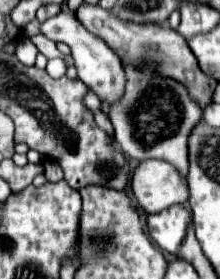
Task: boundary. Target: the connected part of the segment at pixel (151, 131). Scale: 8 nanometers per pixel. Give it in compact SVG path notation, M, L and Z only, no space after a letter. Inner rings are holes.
M125 66L125 74L125 96L115 102L109 112L109 120L115 128L115 140L123 154L139 162L145 158L161 158L171 162L179 174L187 174L187 138L203 112L189 98L187 88L175 80L143 72L135 66Z

